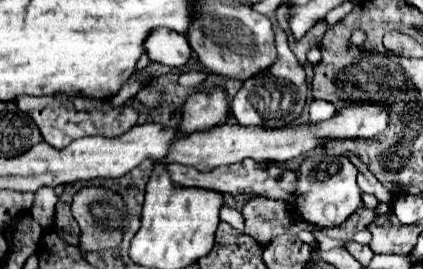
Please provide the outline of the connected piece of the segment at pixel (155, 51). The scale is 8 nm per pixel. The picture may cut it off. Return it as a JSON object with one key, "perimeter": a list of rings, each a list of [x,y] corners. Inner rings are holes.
{"perimeter":[[[167,28],[153,30],[145,40],[145,50],[153,62],[165,66],[185,66],[191,58],[189,40],[183,34],[177,34]]]}

